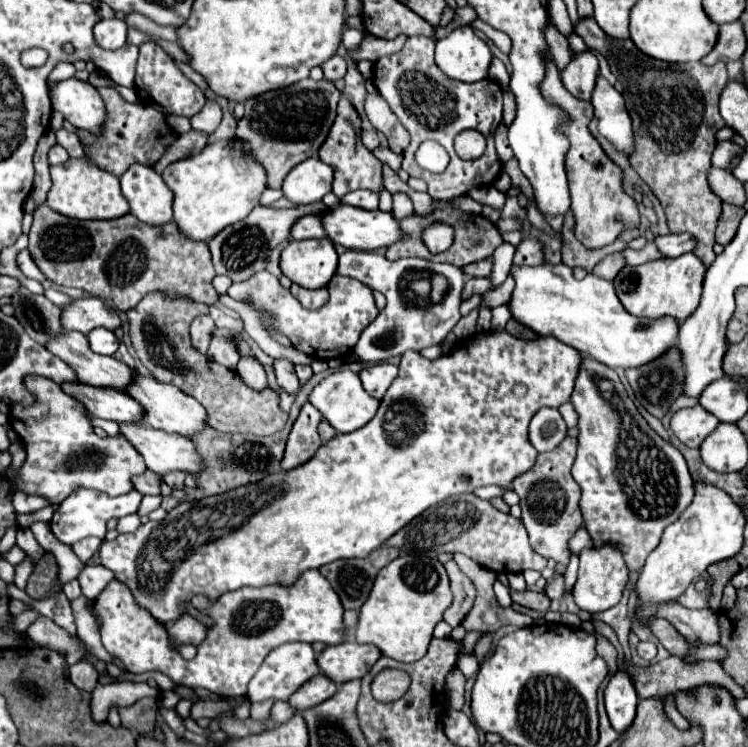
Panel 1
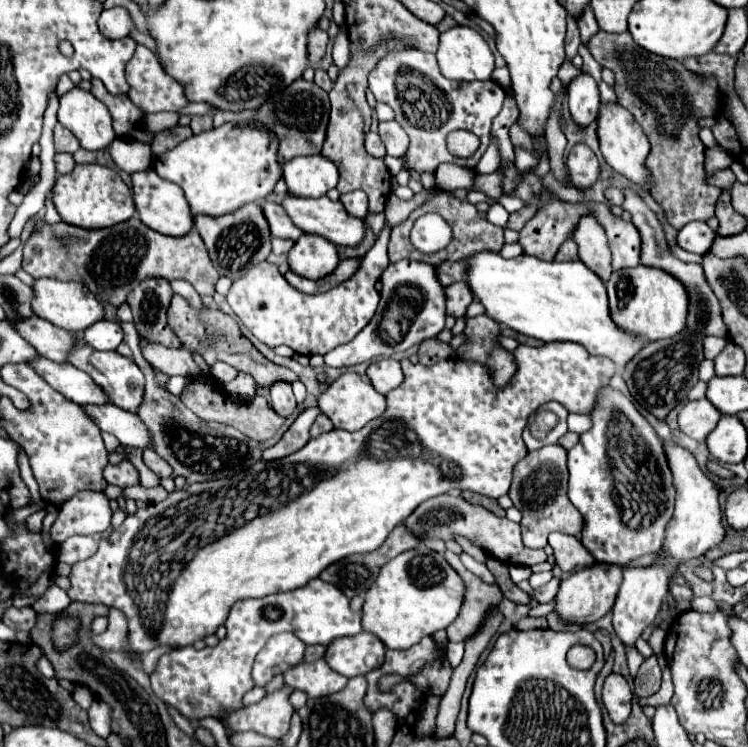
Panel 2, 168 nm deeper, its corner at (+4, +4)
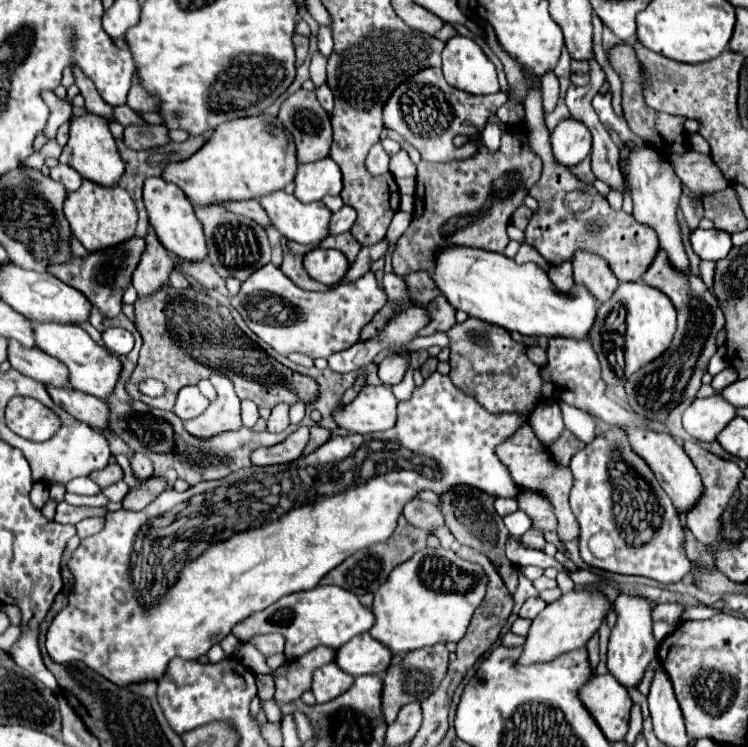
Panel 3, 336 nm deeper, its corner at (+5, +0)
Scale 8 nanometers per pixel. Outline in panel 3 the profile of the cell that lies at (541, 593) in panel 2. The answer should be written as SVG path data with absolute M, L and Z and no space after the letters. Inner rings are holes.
M530 597L530 599L526 599L526 603L524 603L522 609L520 609L520 617L524 617L524 619L534 619L544 607L546 607L546 603L544 603L540 597Z

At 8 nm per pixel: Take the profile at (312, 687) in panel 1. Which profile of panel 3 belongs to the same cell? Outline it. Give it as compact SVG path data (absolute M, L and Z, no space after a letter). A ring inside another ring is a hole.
M328 663L314 671L312 681L312 693L316 695L318 703L328 703L348 691L354 683L354 677L350 673L344 673L336 663Z

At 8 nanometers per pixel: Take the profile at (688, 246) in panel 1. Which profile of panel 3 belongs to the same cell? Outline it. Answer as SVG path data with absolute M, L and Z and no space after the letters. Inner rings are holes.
M694 229L692 231L692 247L698 253L700 259L710 259L710 261L720 261L728 255L728 251L732 249L732 239L730 233L720 231L720 229Z

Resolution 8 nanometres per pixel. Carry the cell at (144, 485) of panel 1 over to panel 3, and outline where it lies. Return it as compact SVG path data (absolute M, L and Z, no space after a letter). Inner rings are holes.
M108 463L104 469L92 471L92 475L90 475L90 479L92 479L96 485L100 485L100 487L110 487L110 485L114 485L116 481L120 481L122 477L124 477L124 473L122 473L122 469L120 469L118 463Z

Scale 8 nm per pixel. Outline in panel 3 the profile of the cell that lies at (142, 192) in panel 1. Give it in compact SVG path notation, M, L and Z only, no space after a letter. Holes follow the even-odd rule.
M150 177L144 181L144 205L148 209L150 225L154 227L160 243L176 257L186 259L186 261L204 261L208 259L208 247L206 247L206 237L200 227L200 221L194 215L192 203L184 195L184 191L158 177Z

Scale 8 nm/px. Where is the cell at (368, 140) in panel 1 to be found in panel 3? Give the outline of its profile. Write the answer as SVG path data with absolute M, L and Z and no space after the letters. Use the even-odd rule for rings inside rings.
M376 143L366 157L366 169L370 175L384 175L388 173L388 161L390 161L388 153L382 149L380 143Z

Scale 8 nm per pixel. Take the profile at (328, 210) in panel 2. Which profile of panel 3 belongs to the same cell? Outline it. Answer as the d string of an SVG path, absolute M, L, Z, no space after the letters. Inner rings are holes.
M274 191L262 195L260 205L268 213L270 223L288 239L302 245L318 245L328 237L330 211L322 201L300 203L294 195Z

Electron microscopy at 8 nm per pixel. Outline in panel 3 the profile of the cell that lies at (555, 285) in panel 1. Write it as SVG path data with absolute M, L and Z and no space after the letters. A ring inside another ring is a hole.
M440 247L430 275L454 309L522 335L584 339L596 317L596 299L584 287L574 285L568 295L562 295L538 265L518 265L502 253L474 247Z

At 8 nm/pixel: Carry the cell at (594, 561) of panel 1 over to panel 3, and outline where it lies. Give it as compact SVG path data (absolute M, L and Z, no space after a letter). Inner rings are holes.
M574 591L574 593L562 595L558 601L550 603L544 611L540 611L540 615L532 621L530 631L526 635L522 655L518 657L516 663L520 663L520 665L548 663L564 653L584 647L588 643L588 639L598 631L608 609L610 609L610 601L598 591L594 591L594 593Z

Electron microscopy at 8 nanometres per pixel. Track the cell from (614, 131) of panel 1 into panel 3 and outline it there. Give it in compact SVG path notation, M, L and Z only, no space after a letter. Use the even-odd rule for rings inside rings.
M628 141L628 147L630 147L630 155L626 159L626 173L628 173L630 187L632 187L634 217L638 223L652 227L656 231L656 235L660 239L660 249L664 249L668 253L668 263L672 263L672 267L676 271L690 275L690 261L686 257L686 251L682 245L682 231L680 231L680 225L676 219L678 201L682 195L682 181L670 167L670 163L662 155L658 155L656 149L652 149L652 147L636 149L632 141Z

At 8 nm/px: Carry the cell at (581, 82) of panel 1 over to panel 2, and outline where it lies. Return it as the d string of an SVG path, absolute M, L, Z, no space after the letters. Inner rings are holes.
M581 71L575 79L571 79L567 87L567 97L569 97L571 117L579 125L587 125L595 121L599 111L599 89L589 73Z

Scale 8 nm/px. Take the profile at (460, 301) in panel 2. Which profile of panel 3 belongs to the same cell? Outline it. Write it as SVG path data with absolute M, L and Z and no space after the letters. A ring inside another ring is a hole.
M438 295L436 299L432 299L426 305L426 311L428 311L430 323L428 327L424 327L424 331L420 331L420 337L432 335L436 331L448 331L456 323L456 317L454 317L456 309L444 299L444 295Z

